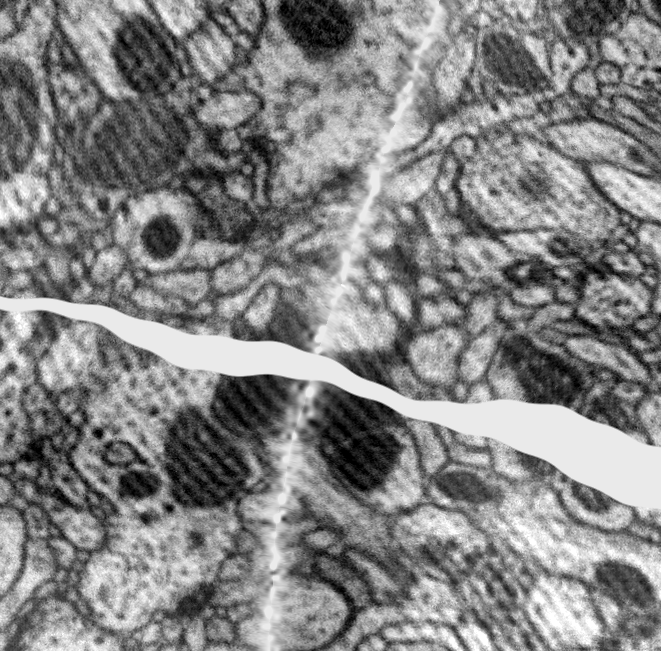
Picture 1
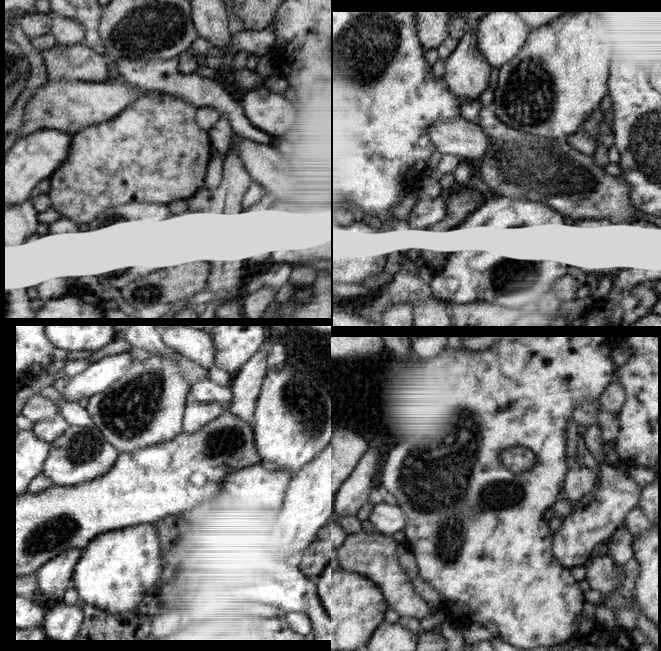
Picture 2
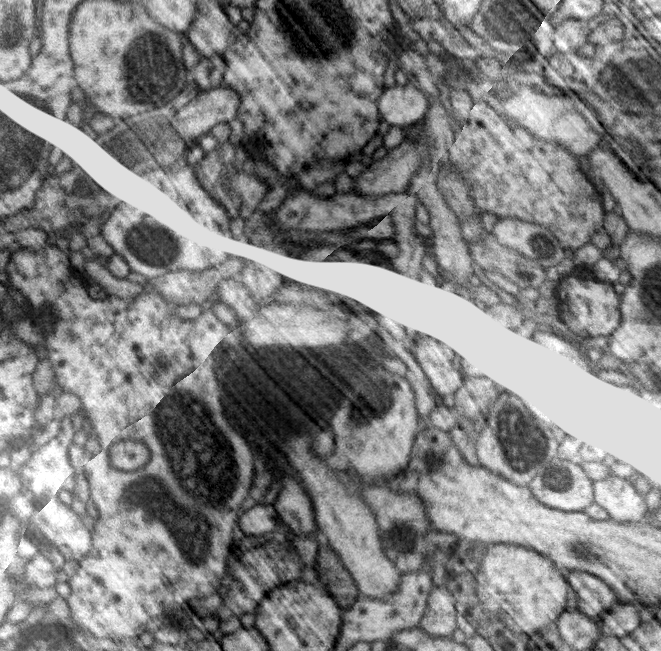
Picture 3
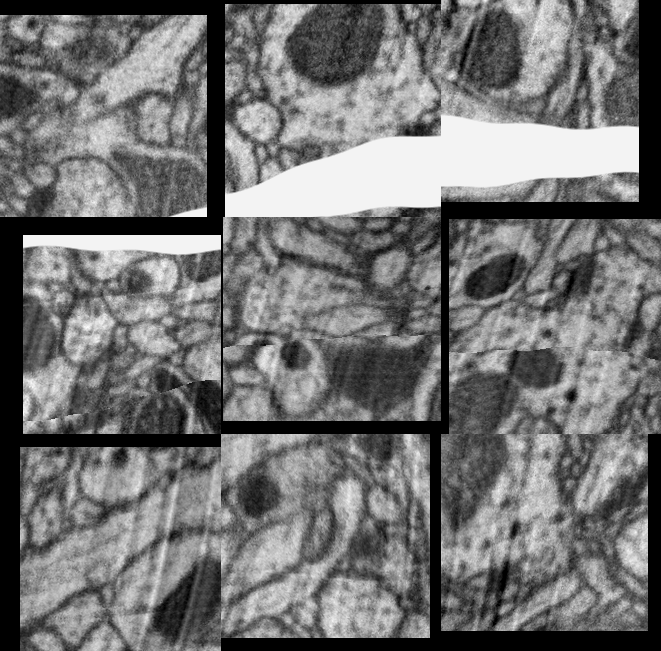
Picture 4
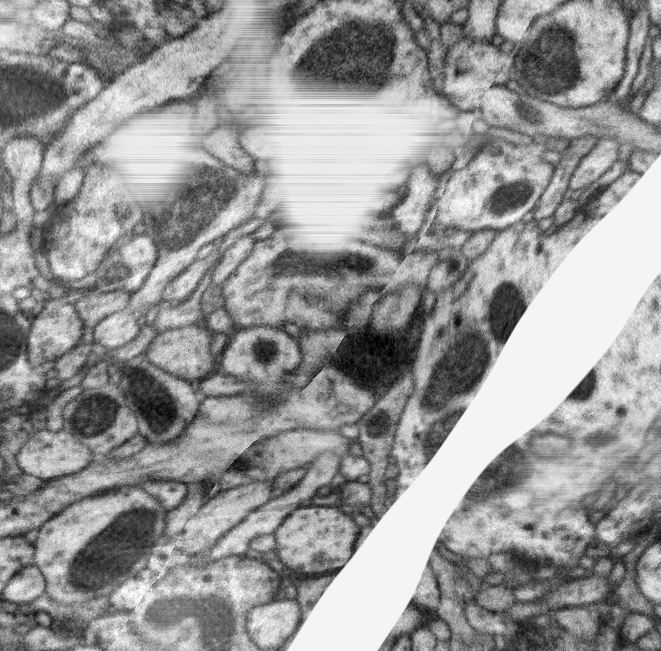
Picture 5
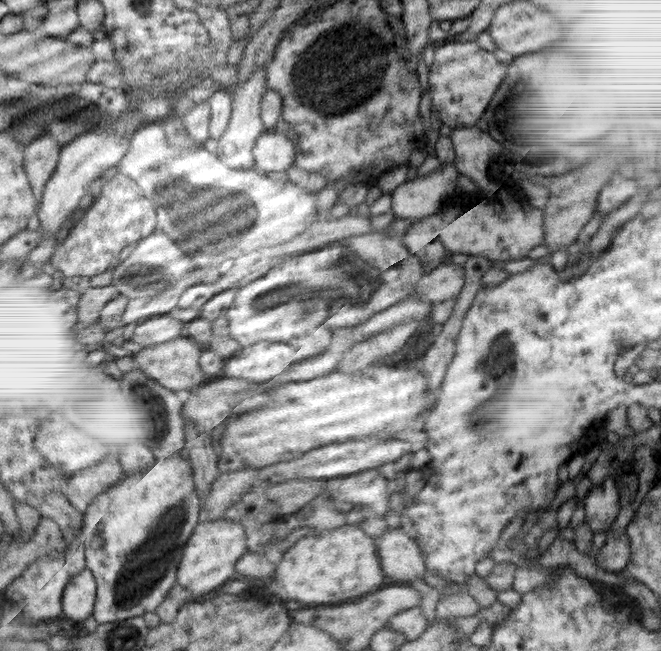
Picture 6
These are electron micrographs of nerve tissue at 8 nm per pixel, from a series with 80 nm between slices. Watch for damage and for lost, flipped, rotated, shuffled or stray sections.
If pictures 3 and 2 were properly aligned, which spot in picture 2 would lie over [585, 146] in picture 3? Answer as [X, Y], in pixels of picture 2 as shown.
[65, 129]

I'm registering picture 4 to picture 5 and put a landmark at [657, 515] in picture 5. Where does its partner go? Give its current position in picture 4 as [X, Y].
[632, 479]

